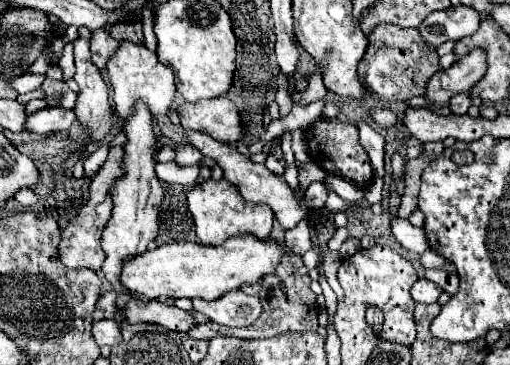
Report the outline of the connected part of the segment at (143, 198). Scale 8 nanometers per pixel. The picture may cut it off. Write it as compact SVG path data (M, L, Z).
M141 101L135 105L133 113L123 119L123 131L127 141L123 143L123 177L115 177L109 195L113 199L113 211L111 217L103 229L103 241L101 247L105 251L105 263L101 271L105 273L105 279L113 285L113 289L119 295L131 295L123 283L121 283L121 269L123 263L145 253L149 245L159 235L159 209L163 203L163 185L155 173L155 157L159 155L159 149L155 147L159 143L155 133L155 121L151 111L147 111L147 105Z

